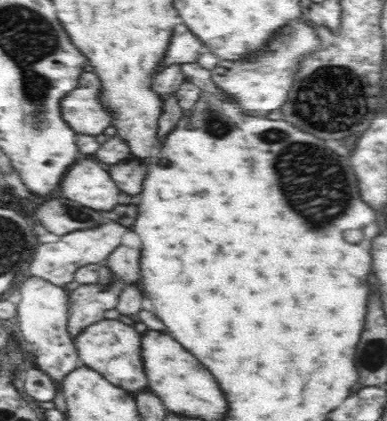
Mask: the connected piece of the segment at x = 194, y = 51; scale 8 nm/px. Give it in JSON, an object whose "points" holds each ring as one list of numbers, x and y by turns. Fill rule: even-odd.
{"points":[[177,25,173,29,173,35,171,35,168,45,163,59,158,63,159,67,155,69,155,74,164,71,168,66,197,62,199,54,203,52,200,49,199,41,195,41,195,37,191,37,191,33,187,33,187,29,183,29,183,25]]}

